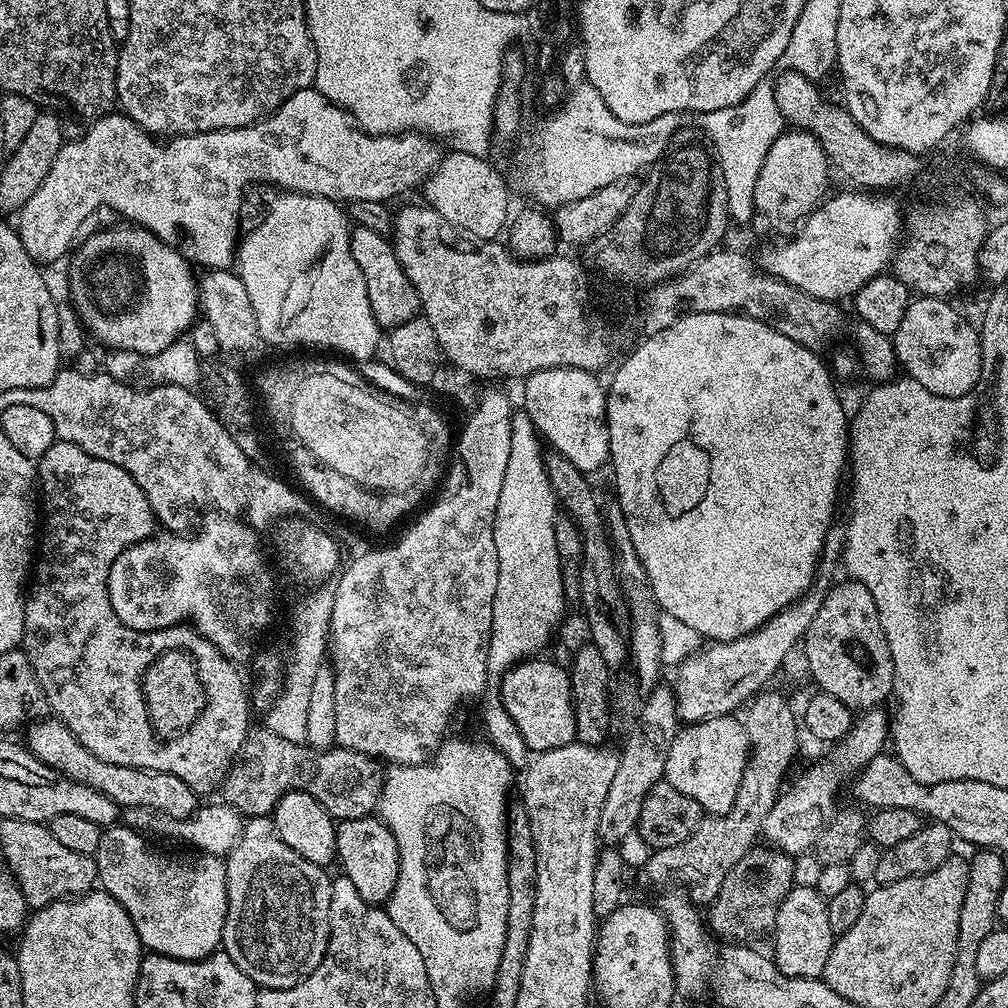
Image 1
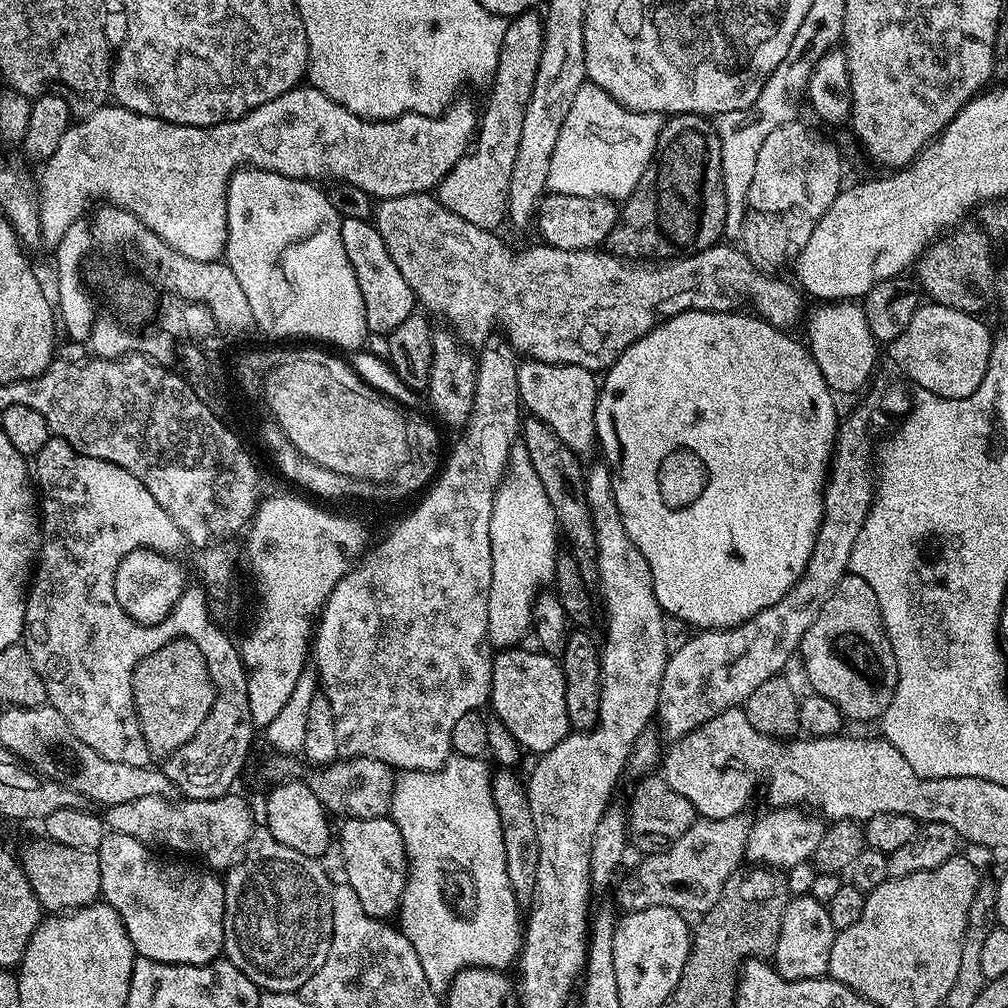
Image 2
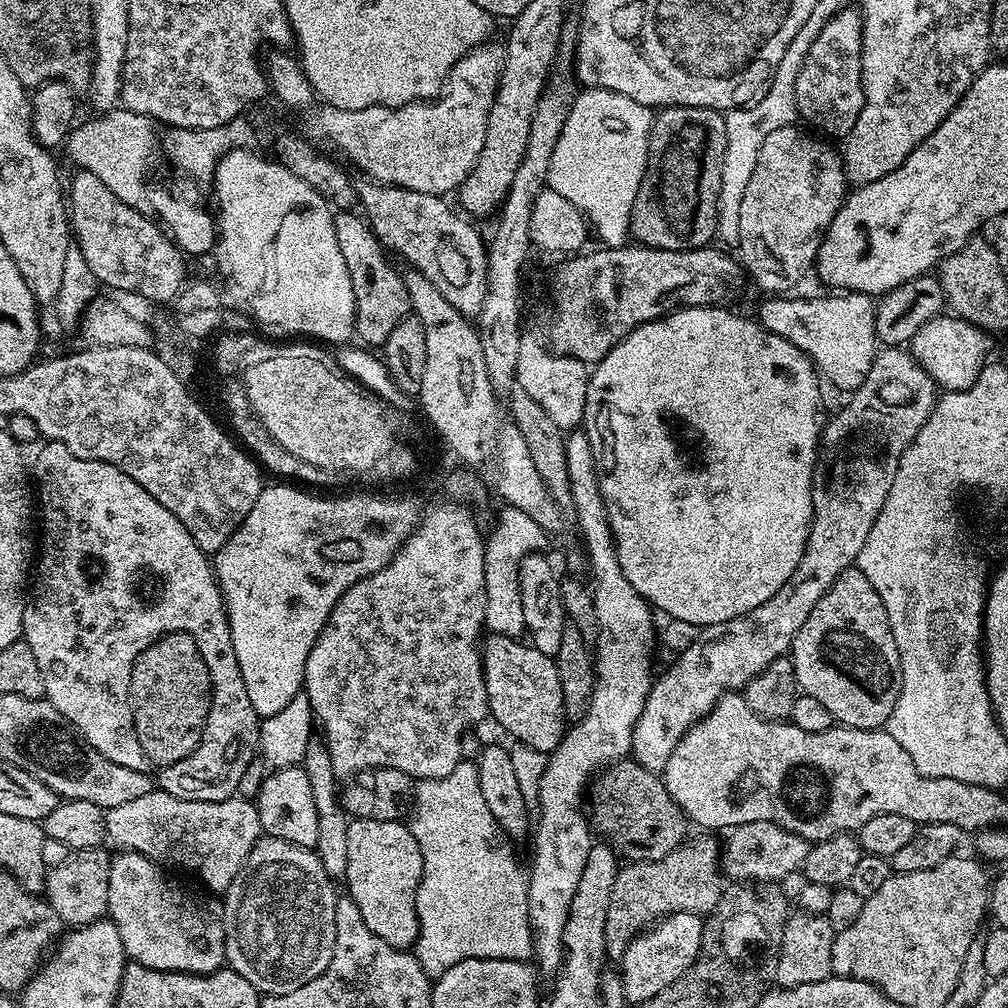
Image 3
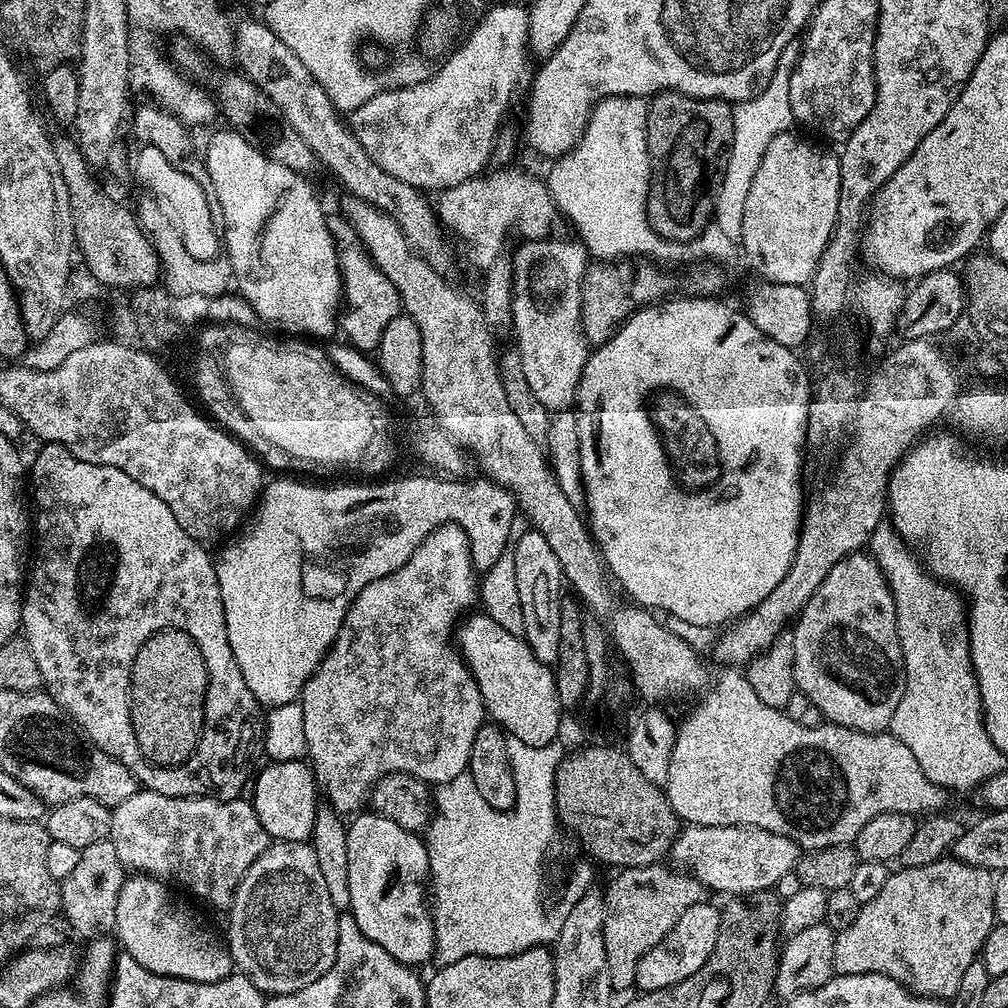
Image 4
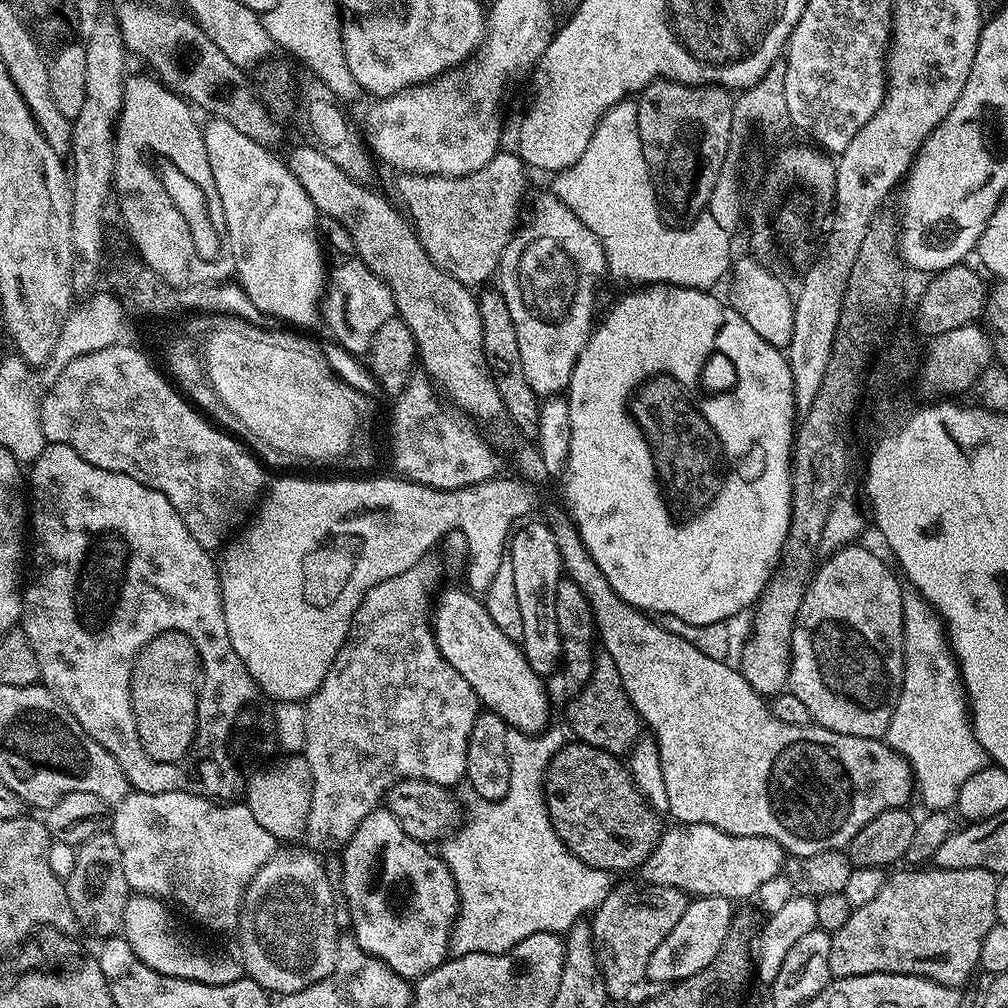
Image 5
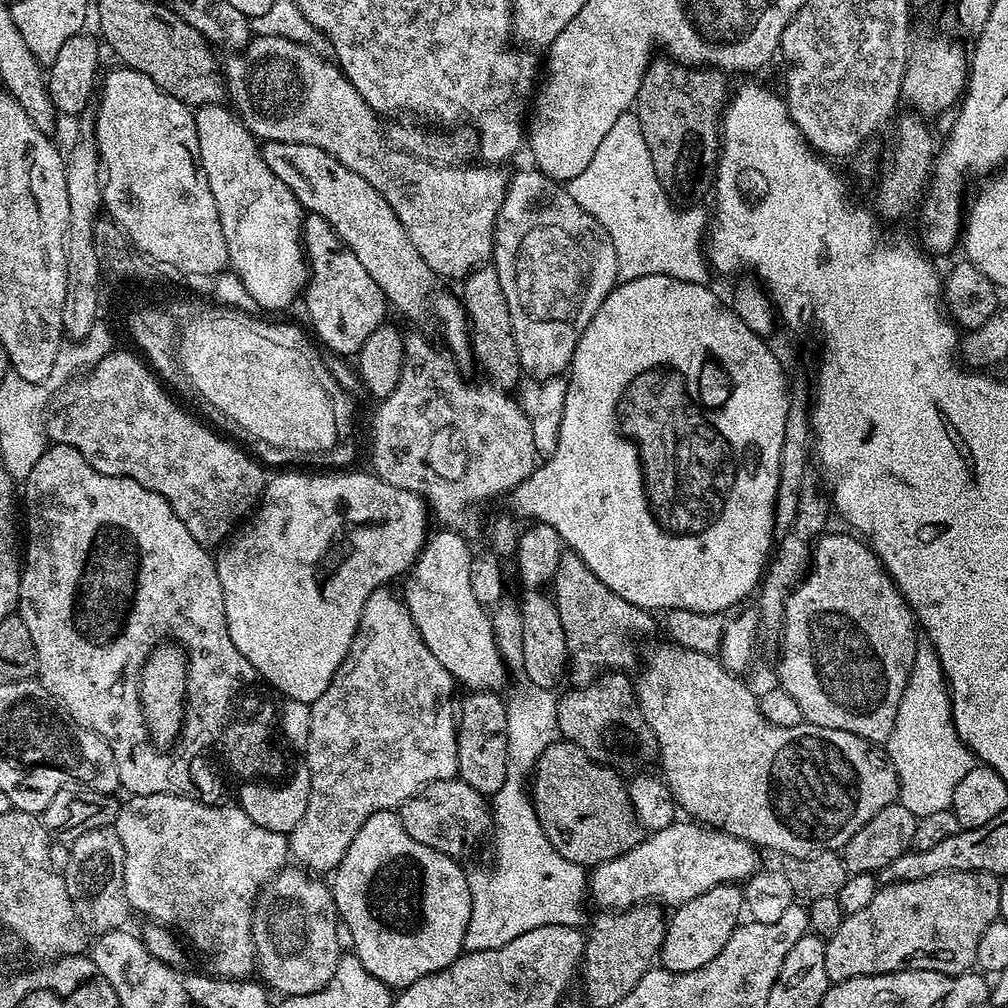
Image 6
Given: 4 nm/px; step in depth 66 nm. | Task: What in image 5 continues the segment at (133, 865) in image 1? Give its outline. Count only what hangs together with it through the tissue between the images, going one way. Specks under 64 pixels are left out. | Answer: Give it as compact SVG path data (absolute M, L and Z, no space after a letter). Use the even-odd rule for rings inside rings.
M129 895L124 911L122 935L130 942L134 954L150 970L183 980L202 982L210 986L226 986L230 982L245 979L244 965L239 959L231 960L220 952L207 952L196 940L191 940L184 932L176 929L172 921L169 905L157 900L155 896Z

